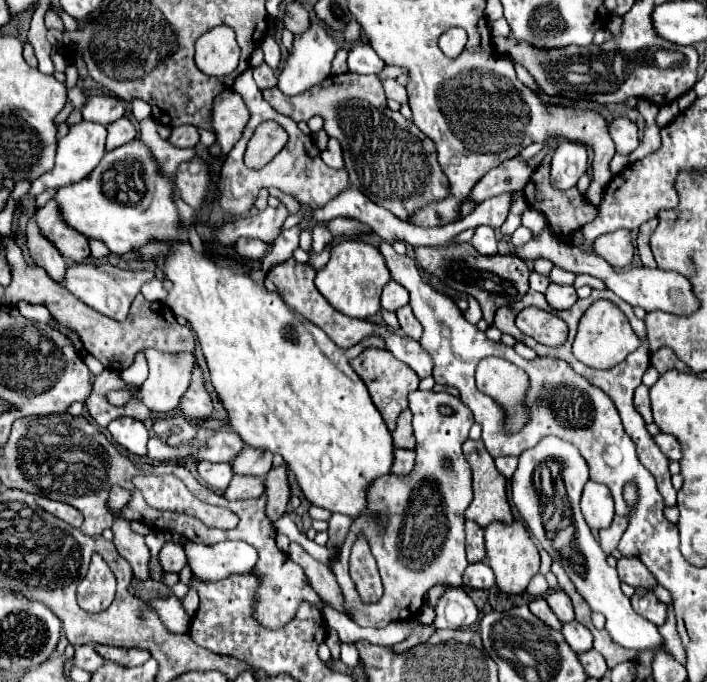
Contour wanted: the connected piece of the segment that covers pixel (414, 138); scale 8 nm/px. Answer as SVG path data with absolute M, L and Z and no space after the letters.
M346 72L344 76L326 78L298 96L286 96L278 86L264 90L262 96L274 110L290 116L294 122L308 122L312 116L322 116L326 134L342 144L350 184L400 220L408 220L414 210L428 202L438 202L448 194L448 178L438 166L434 142L400 112L392 112L386 106L378 76Z

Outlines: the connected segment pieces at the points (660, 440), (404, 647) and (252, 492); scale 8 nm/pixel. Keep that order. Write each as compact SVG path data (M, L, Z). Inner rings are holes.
M658 434L658 436L654 436L654 440L656 440L656 444L660 446L660 450L670 458L670 460L680 460L682 458L682 450L680 450L680 442L674 438L674 436L670 436L670 434Z
M420 626L408 640L404 640L404 642L400 642L400 644L396 644L394 648L390 648L394 654L402 654L402 652L408 652L410 648L414 648L416 644L422 644L422 642L426 642L428 640L428 636L432 634L434 630L432 628L428 628L428 626Z
M234 476L224 492L224 498L242 500L242 498L256 498L262 494L264 494L264 480L254 476Z

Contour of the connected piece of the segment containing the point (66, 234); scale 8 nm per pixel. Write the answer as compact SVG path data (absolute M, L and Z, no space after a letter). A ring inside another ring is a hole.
M50 200L36 212L36 222L44 236L60 250L60 254L68 262L84 262L90 256L88 238L78 230L70 230L70 226L62 220L58 202Z

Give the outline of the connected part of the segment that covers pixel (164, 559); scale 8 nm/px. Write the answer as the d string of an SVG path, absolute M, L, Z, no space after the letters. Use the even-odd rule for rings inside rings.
M166 542L164 548L160 550L160 562L164 566L164 570L182 570L186 566L186 554L184 554L184 546L176 544L176 542Z

